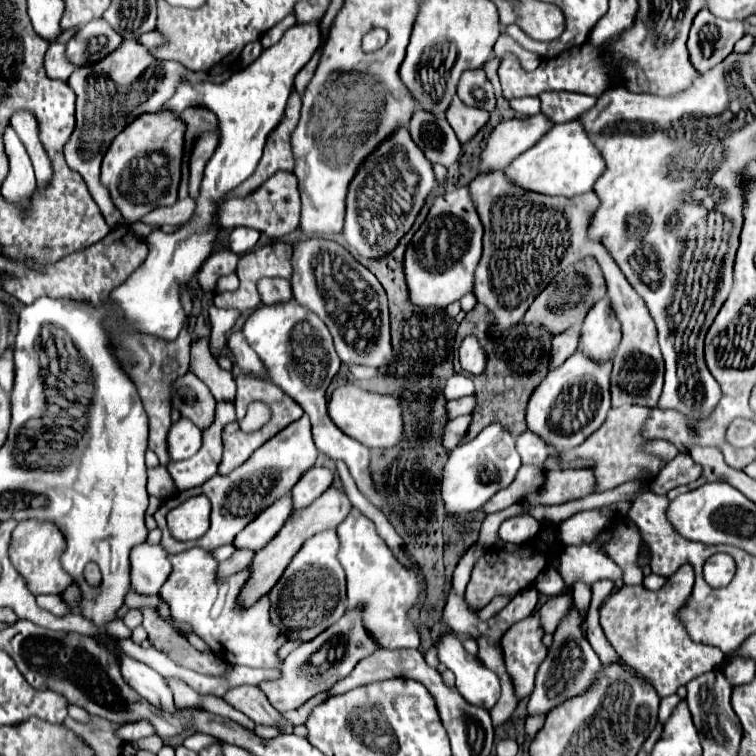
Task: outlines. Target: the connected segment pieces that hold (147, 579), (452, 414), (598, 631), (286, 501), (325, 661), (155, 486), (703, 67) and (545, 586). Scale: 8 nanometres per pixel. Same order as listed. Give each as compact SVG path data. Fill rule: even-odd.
M145 541L145 543L137 545L137 547L133 547L133 551L131 551L131 587L137 593L159 595L159 589L167 581L169 575L171 575L171 561L169 561L169 553L165 551L165 547L161 543L149 545Z
M461 397L461 399L455 399L455 401L449 401L449 419L455 419L459 415L469 415L473 413L477 407L477 399L475 397Z
M595 607L589 609L589 619L587 619L587 641L591 643L591 647L593 647L595 653L599 655L601 663L623 663L623 661L615 655L613 647L609 645L609 641L605 639L603 629L601 629L601 625L599 625L599 609L595 609Z
M285 495L281 499L277 499L277 503L273 503L271 507L267 507L261 515L257 515L257 519L253 519L253 523L249 523L237 537L235 537L235 547L249 547L253 551L263 549L277 533L279 529L285 525L285 521L289 519L289 515L293 513L293 499L291 495Z
M357 605L355 609L347 609L345 615L333 627L325 629L315 639L303 643L299 649L289 653L289 657L285 659L285 665L281 669L283 671L281 679L259 683L259 687L265 691L269 703L277 711L295 709L295 707L303 705L309 697L313 697L321 691L327 691L335 681L347 677L361 659L369 657L373 651L379 649L377 641L371 639L373 635L369 635L369 631L365 631L361 615L363 615L361 605Z
M155 467L149 469L149 481L147 481L147 491L149 495L157 495L159 499L167 499L169 495L177 493L177 487L173 483L173 477L165 467Z
M707 7L701 9L693 21L687 41L693 67L703 73L721 63L733 51L743 33L743 21L727 21L707 11Z
M545 569L535 579L535 587L537 587L537 591L547 593L547 595L563 595L563 593L569 593L569 589L565 587L565 581L561 579L561 575L555 569Z

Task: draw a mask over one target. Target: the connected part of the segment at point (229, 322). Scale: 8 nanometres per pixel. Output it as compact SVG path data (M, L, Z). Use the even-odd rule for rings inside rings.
M215 305L209 309L211 351L213 353L221 353L221 349L227 345L227 337L225 335L231 331L231 327L239 319L239 315L241 315L241 311L237 311L237 309L219 309Z

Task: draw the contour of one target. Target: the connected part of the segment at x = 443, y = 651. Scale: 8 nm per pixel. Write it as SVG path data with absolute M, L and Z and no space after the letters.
M445 635L439 643L439 661L455 673L457 691L473 705L491 709L499 695L499 677L489 671L475 655L469 655L455 635Z

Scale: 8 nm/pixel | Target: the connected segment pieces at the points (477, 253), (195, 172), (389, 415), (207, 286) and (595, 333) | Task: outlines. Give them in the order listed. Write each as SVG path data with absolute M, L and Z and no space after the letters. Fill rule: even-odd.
M459 187L435 199L425 223L405 253L405 277L411 303L419 307L447 307L473 291L473 275L483 251L483 223L469 187Z
M205 133L195 143L195 149L191 155L191 177L189 177L191 197L197 197L197 193L199 193L199 183L203 179L205 163L211 159L211 155L217 147L217 141L219 141L219 133Z
M345 383L333 391L333 397L329 401L329 415L331 415L333 423L343 433L347 433L349 437L357 439L359 443L363 443L371 449L373 447L379 447L379 449L395 447L407 439L405 421L403 421L403 407L401 407L399 399L395 399L393 395L369 393L357 385Z
M229 249L227 251L221 251L221 253L213 253L205 265L201 267L197 279L199 279L199 285L203 287L203 291L213 291L215 289L215 283L219 277L223 275L229 275L235 271L235 265L237 265L237 255L231 253Z
M605 297L585 317L581 327L579 349L583 349L589 357L597 361L605 361L613 355L619 341L621 323L617 323L617 317L613 317L613 309L609 307L609 299Z

